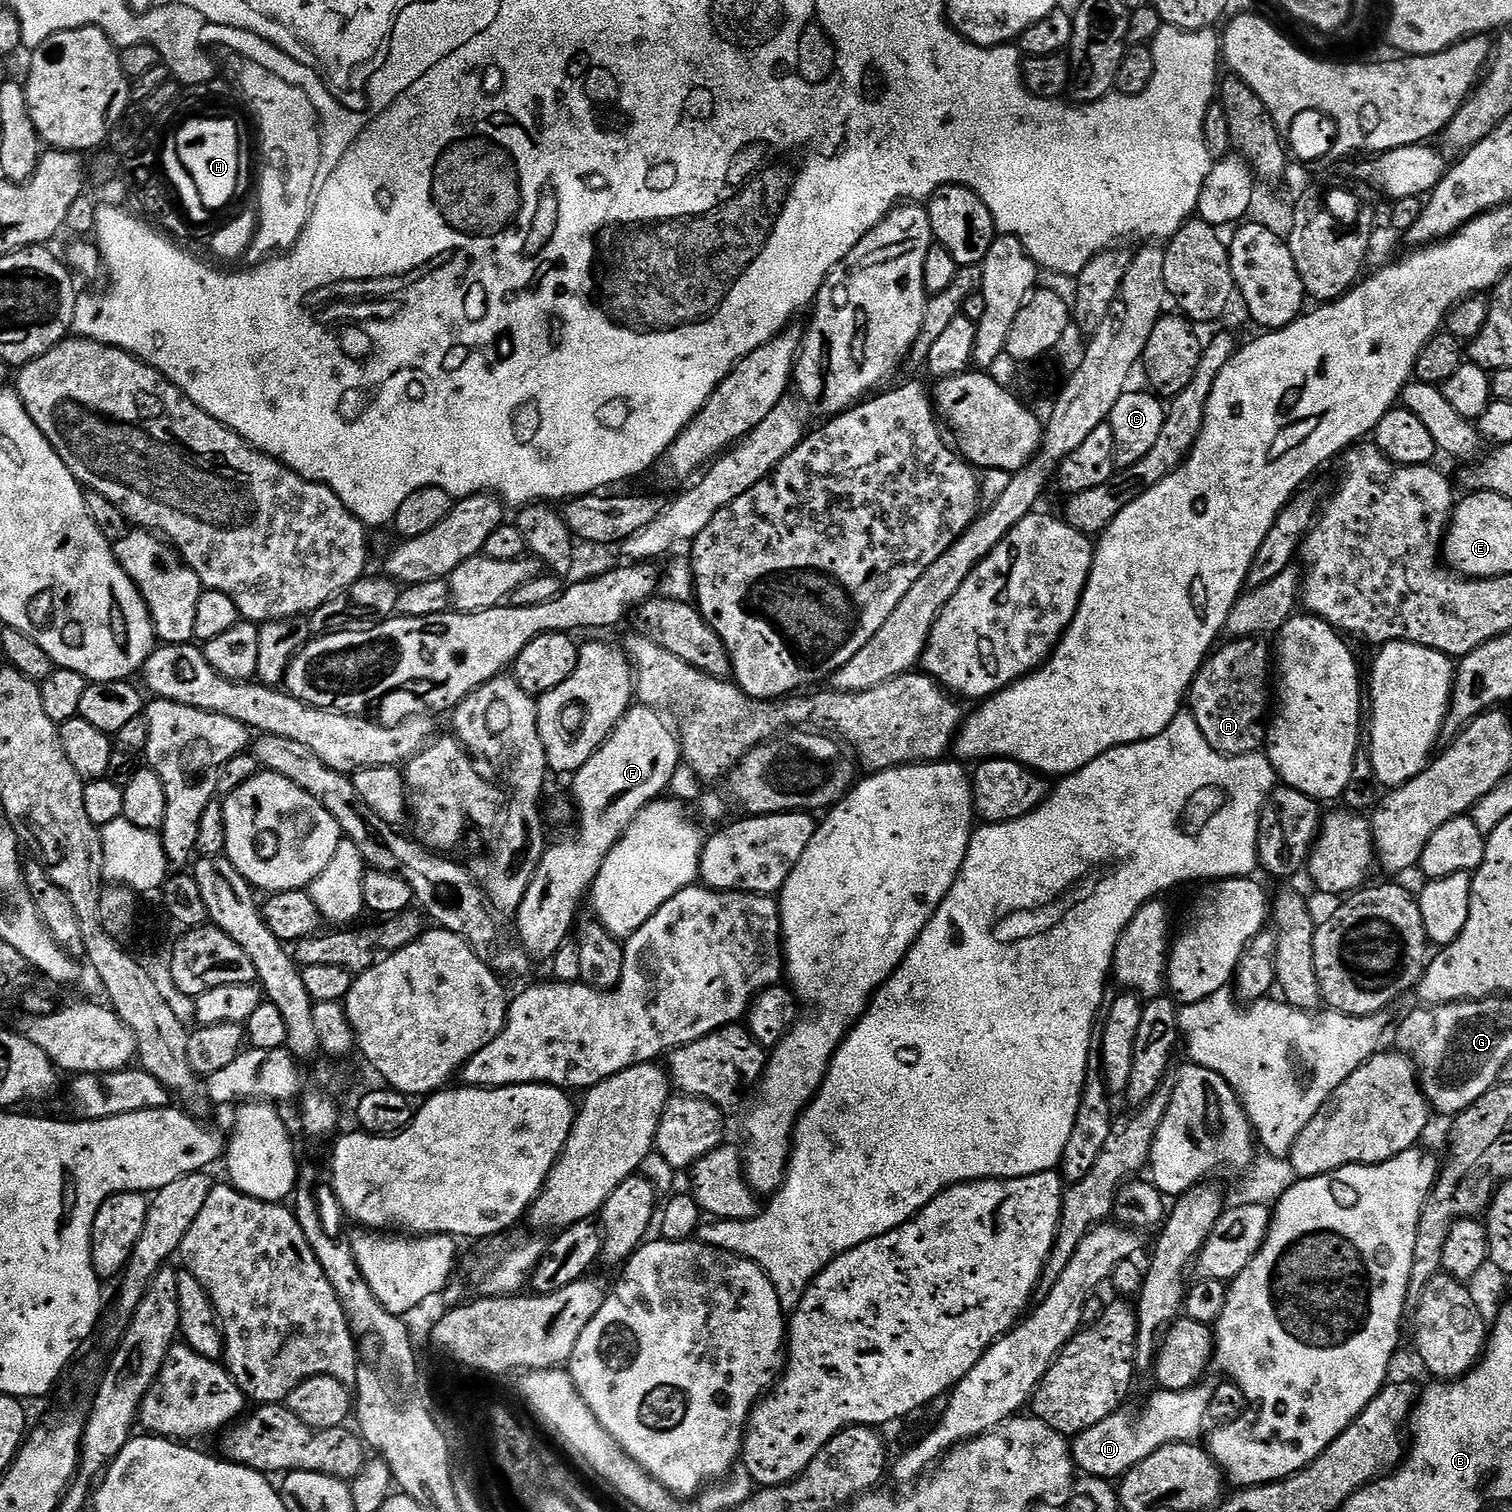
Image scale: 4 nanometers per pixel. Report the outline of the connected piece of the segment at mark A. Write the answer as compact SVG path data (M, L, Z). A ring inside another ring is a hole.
M1232 638L1227 642L1229 644L1226 645L1225 648L1217 647L1215 651L1209 655L1205 664L1200 668L1200 673L1198 673L1196 679L1192 681L1190 689L1190 711L1192 716L1198 722L1198 730L1202 730L1202 734L1206 738L1206 742L1210 742L1210 746L1214 746L1214 750L1218 750L1223 754L1223 756L1249 756L1252 752L1260 752L1261 749L1265 747L1268 739L1268 729L1270 724L1270 688L1268 692L1268 672L1270 676L1270 648L1269 645L1267 648L1267 646L1264 645L1267 643L1260 638Z

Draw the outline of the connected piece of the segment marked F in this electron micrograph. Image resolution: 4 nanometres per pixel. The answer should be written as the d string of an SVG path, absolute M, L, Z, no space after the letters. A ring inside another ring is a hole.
M648 706L629 708L606 743L571 777L578 820L580 816L576 836L545 847L526 898L522 898L522 906L514 913L518 943L533 961L551 962L558 950L569 943L580 903L585 903L586 890L591 889L602 862L642 809L667 793L664 791L676 767L681 767L677 733L656 712L659 711Z

